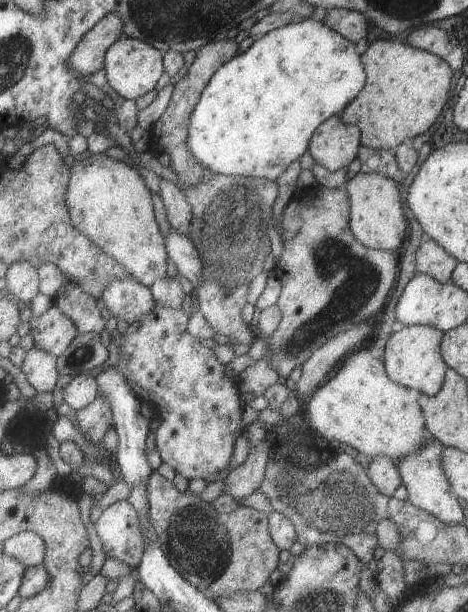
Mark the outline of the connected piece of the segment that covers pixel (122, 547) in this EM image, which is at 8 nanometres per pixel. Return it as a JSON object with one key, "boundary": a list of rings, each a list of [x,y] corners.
{"boundary":[[[128,499],[116,501],[94,523],[95,543],[102,544],[107,556],[138,567],[145,553],[138,517],[137,508]]]}

